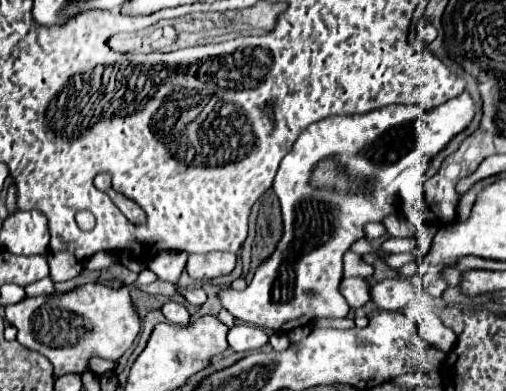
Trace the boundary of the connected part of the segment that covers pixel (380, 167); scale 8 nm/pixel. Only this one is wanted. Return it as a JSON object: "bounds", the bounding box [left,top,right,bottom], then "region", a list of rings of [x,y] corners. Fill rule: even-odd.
{"bounds":[218,91,474,331],"region":[[[464,91],[462,95],[418,115],[416,105],[386,105],[382,109],[374,109],[368,113],[360,115],[332,115],[322,121],[316,121],[308,129],[304,129],[290,153],[282,159],[276,179],[274,179],[274,193],[280,199],[280,209],[282,209],[282,223],[284,223],[284,233],[282,239],[278,241],[274,253],[260,261],[256,267],[252,283],[244,291],[234,291],[222,287],[218,291],[218,299],[222,301],[222,307],[228,309],[236,319],[258,325],[262,329],[272,329],[272,331],[292,331],[296,327],[304,327],[316,317],[346,317],[350,307],[346,299],[338,293],[338,283],[342,279],[342,255],[344,251],[350,249],[350,245],[364,237],[362,227],[366,223],[382,221],[386,215],[390,215],[396,209],[398,203],[398,185],[406,175],[424,175],[428,171],[430,159],[446,147],[446,143],[460,133],[464,127],[474,117],[474,101],[472,97]],[[324,155],[338,155],[338,161],[346,165],[346,171],[354,177],[364,177],[372,179],[374,185],[368,191],[342,197],[338,193],[328,193],[314,189],[308,183],[310,169],[324,159]],[[306,289],[316,291],[316,297],[308,297]]]}

